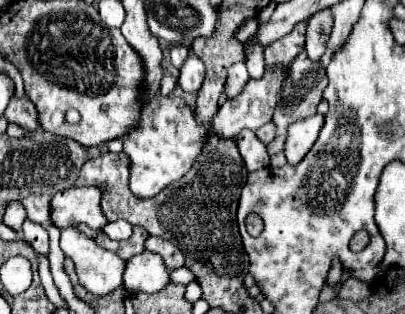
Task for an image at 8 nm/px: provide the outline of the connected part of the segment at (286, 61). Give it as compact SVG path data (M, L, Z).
M299 22L285 38L281 38L265 48L265 64L269 70L273 70L275 66L281 66L283 70L287 70L289 64L295 60L295 56L299 52L303 52L305 28L307 28L307 22Z

